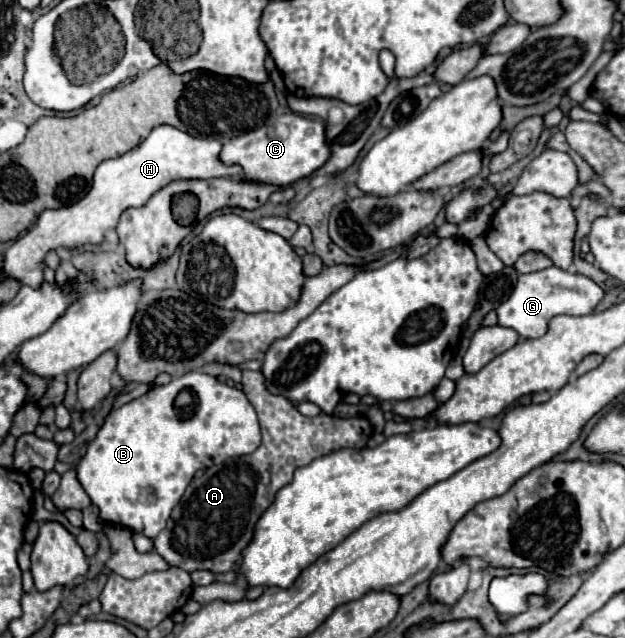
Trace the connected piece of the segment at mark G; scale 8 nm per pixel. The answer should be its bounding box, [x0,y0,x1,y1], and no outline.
[497,266,603,340]

